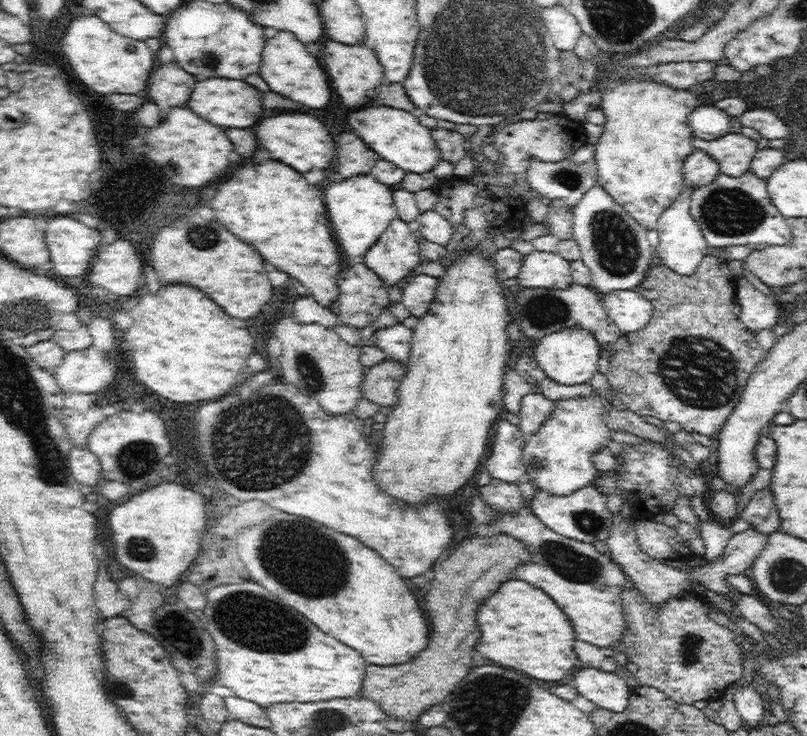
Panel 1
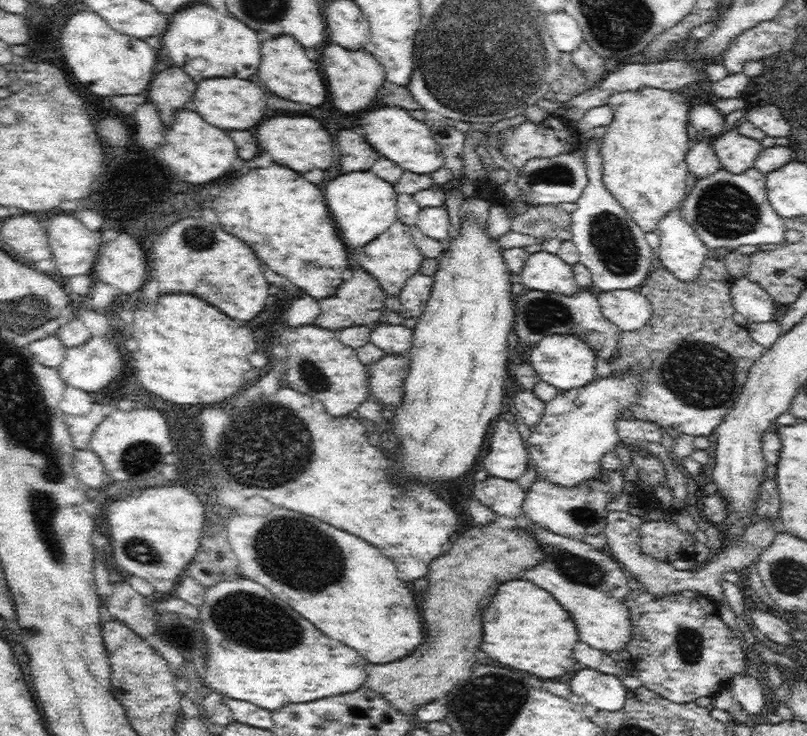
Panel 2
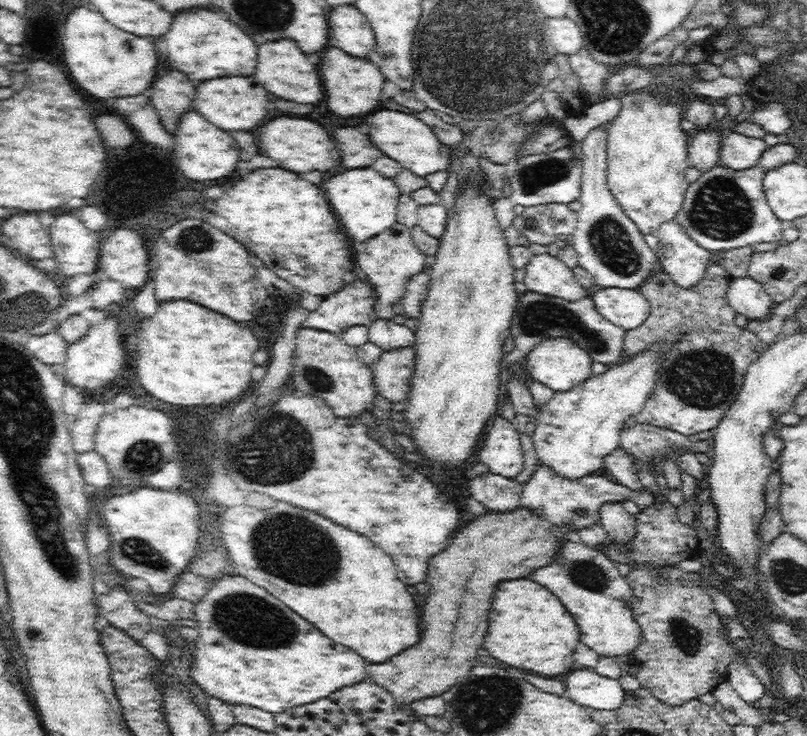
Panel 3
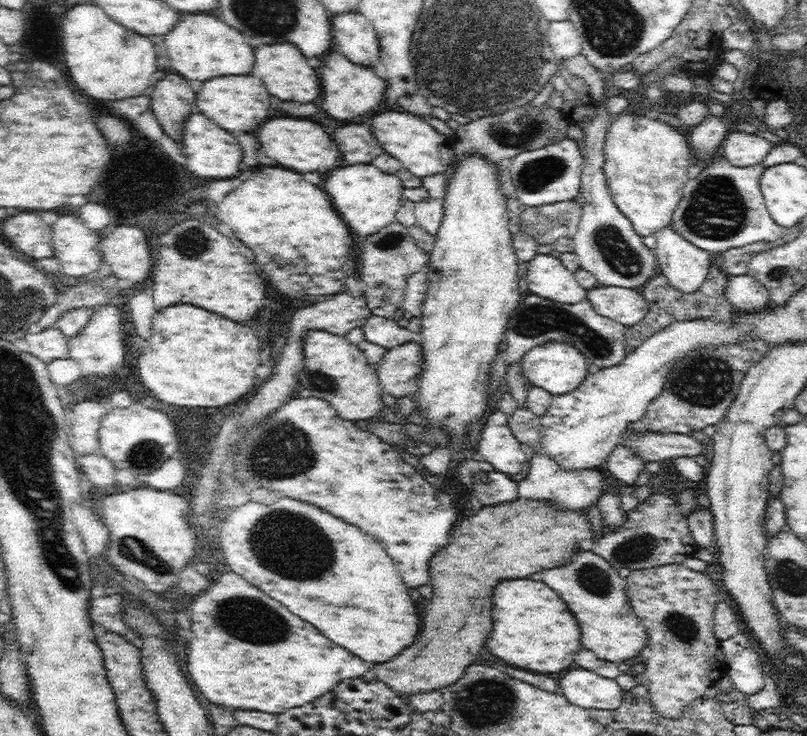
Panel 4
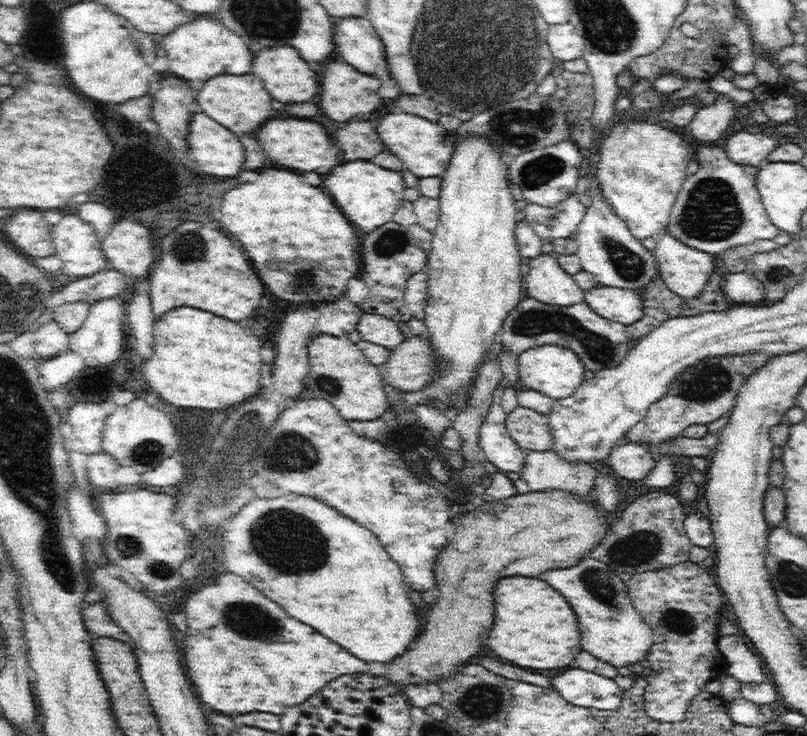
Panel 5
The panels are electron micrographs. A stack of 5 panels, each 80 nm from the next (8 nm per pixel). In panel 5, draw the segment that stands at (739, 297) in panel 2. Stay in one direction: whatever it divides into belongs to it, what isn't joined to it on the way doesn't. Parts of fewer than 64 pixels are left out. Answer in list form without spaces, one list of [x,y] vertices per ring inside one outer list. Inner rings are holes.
[[[745,270],[727,274],[723,291],[728,300],[735,305],[757,305],[765,298],[766,289],[760,280]]]

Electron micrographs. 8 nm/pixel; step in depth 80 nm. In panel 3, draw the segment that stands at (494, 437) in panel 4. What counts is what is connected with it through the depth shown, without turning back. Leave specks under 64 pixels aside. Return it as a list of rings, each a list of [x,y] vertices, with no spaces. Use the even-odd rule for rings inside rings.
[[[496,414],[492,417],[492,426],[488,428],[488,434],[484,438],[479,455],[480,462],[486,464],[492,474],[515,479],[524,470],[525,458],[521,447],[521,435],[513,422],[503,416]]]

